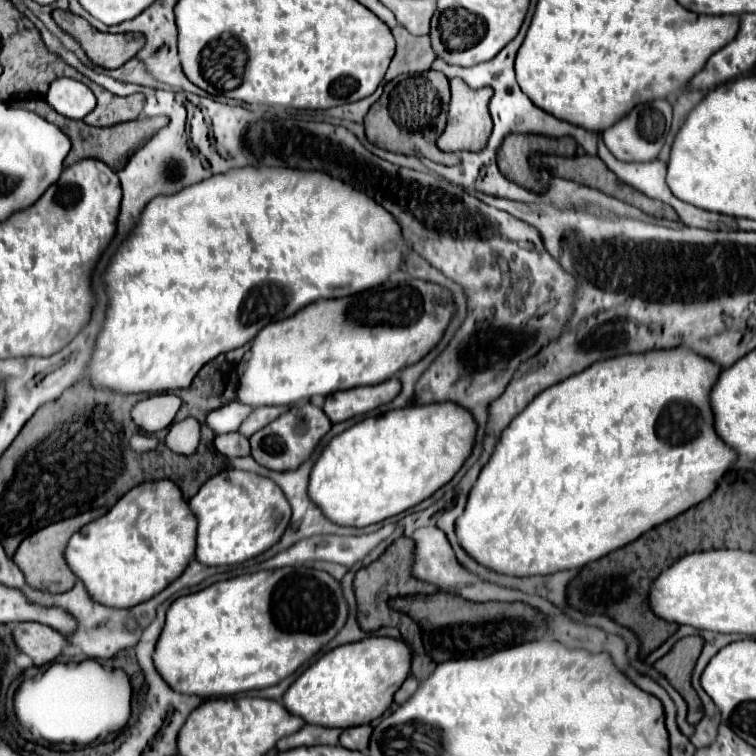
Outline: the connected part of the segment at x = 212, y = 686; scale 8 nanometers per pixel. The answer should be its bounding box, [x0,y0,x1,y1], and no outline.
[154,566,348,698]

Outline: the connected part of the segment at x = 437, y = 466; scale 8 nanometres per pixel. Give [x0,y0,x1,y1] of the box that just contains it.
[308,402,474,526]

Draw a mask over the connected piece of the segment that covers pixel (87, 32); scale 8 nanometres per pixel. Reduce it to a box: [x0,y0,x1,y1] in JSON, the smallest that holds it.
[52,10,144,68]

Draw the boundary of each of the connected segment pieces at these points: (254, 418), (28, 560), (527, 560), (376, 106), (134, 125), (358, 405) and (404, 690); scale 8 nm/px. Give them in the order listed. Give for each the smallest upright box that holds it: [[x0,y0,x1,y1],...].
[[238,406,288,438],[14,510,106,594],[454,346,736,578],[364,72,458,166],[16,100,168,170],[324,376,400,424],[394,676,418,704]]

